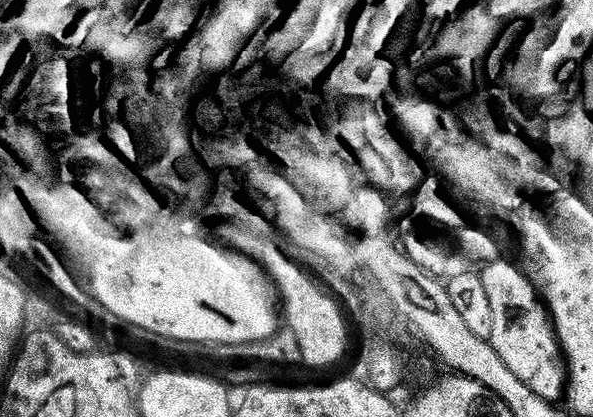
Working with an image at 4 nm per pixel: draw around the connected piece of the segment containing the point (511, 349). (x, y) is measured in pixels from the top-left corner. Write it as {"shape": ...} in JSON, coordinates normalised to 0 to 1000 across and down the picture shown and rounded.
{"shape":[[[841,616],[828,631],[811,633],[809,662],[818,710],[823,712],[825,748],[830,751],[826,825],[843,854],[843,866],[860,892],[877,904],[897,942],[929,962],[949,954],[954,911],[954,873],[941,808],[934,801],[934,779],[927,772],[914,710],[902,693],[899,674],[887,662],[885,647],[852,616]]]}

